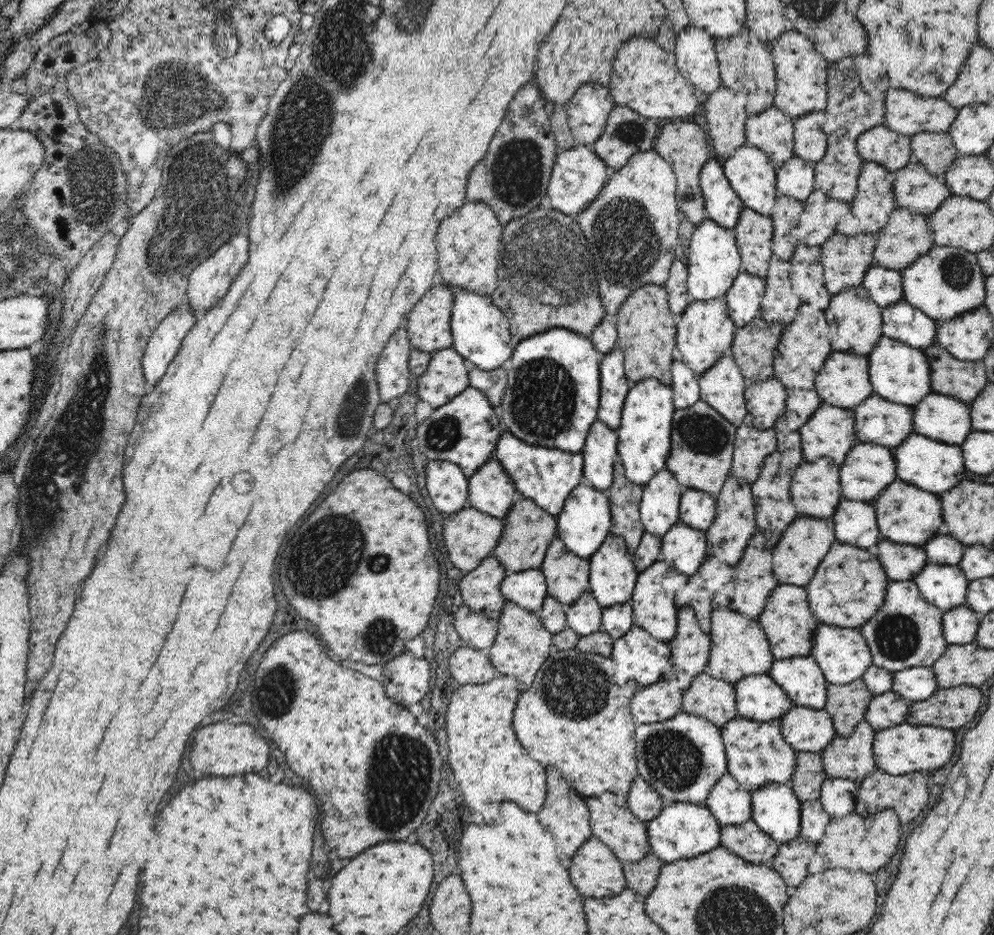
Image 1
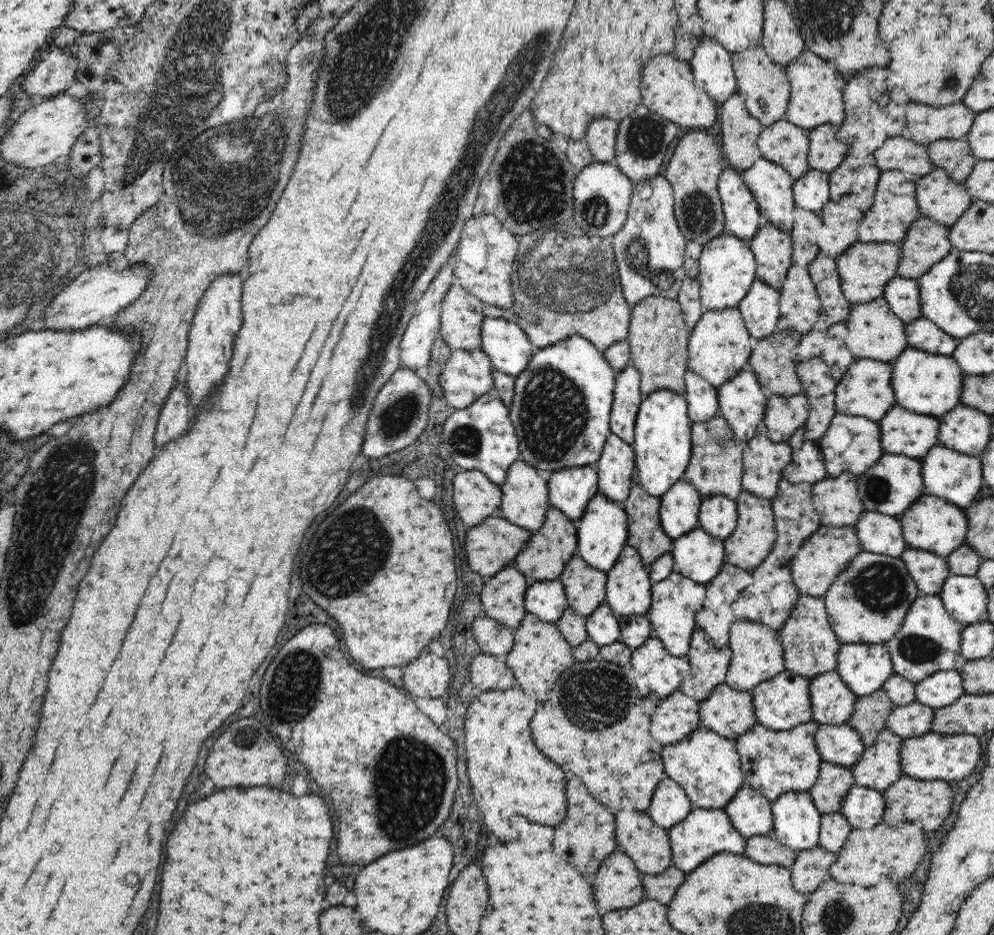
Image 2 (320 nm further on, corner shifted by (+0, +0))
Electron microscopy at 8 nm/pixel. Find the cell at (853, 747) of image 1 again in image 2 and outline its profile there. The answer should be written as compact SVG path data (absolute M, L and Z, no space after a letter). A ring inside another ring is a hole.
M884 728L879 732L878 740L871 746L866 747L860 762L852 769L855 784L866 788L873 788L884 792L904 775L902 771L901 746L903 738L894 734L890 729Z

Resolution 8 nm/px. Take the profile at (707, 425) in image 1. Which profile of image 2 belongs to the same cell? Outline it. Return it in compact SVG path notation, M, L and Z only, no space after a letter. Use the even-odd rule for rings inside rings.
M720 416L702 424L693 424L691 428L692 456L688 463L684 479L696 487L698 492L706 497L709 495L724 495L735 499L742 491L743 454L746 442L740 440L736 433Z

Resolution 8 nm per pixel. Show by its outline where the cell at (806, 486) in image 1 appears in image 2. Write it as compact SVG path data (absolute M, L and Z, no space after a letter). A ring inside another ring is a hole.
M843 472L840 476L828 476L812 487L812 502L820 517L822 525L832 527L854 527L865 513L863 500L860 498L857 484L858 477L851 472Z

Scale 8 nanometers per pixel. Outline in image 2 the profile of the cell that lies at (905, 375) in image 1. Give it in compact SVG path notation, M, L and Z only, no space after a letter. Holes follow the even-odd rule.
M908 346L892 363L892 384L896 390L896 404L908 408L910 412L926 416L944 416L960 404L964 372L953 356L937 355Z

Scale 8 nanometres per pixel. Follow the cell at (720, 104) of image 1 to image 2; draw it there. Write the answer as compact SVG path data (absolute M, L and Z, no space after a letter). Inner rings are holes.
M740 91L734 93L722 104L722 150L723 156L729 167L741 172L752 168L757 160L762 160L763 155L757 146L757 138L762 132L763 125L759 120L752 117L745 106L745 95Z

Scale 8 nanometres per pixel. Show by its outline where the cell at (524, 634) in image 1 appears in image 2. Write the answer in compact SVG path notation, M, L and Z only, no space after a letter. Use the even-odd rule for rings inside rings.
M528 613L517 628L513 650L503 659L512 669L515 680L526 688L544 688L544 683L548 682L555 684L557 678L575 663L573 647L555 624L546 623L532 613Z

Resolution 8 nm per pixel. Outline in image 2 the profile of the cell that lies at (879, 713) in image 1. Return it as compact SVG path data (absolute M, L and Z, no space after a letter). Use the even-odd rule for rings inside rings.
M918 703L896 707L886 721L886 728L903 739L924 736L932 730L935 709Z

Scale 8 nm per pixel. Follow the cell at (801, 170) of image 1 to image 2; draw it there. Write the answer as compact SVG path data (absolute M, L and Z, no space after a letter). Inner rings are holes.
M808 169L804 178L794 183L795 206L820 212L830 198L830 176L816 169Z

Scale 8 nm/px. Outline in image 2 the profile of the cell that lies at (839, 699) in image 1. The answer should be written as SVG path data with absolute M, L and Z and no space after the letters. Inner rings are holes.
M878 690L870 696L858 697L849 725L860 733L866 747L871 747L879 732L886 728L888 715L896 708L888 694Z

